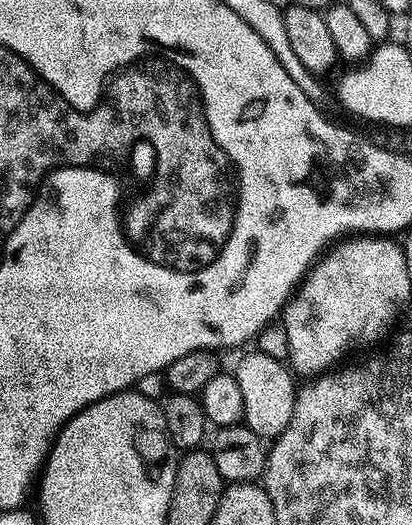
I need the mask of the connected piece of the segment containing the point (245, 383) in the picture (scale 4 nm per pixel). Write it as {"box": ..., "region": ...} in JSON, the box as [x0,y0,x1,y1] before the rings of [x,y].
{"box":[233,348,297,440],"region":[[[258,348],[252,349],[252,354],[247,354],[239,363],[233,367],[233,373],[237,385],[241,387],[241,400],[245,404],[243,409],[243,422],[253,431],[257,437],[264,440],[274,440],[283,437],[285,428],[291,426],[291,417],[295,407],[295,395],[297,393],[297,382],[292,371],[280,359],[273,356],[265,356]]]}

